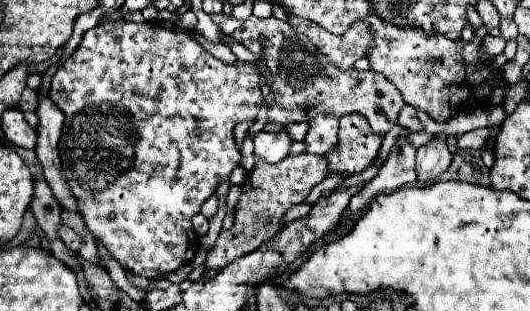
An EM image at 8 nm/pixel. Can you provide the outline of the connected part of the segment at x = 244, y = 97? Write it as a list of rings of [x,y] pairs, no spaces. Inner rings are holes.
[[[120,19],[120,21],[106,21],[84,33],[80,47],[56,71],[50,87],[50,99],[58,105],[58,109],[66,117],[58,149],[60,149],[64,175],[68,179],[68,185],[74,197],[78,199],[78,209],[80,209],[80,215],[84,217],[86,227],[106,245],[106,249],[124,269],[134,271],[136,275],[154,277],[168,271],[176,271],[180,265],[190,263],[200,247],[198,235],[192,229],[192,217],[200,213],[202,203],[216,191],[216,187],[224,179],[230,177],[232,169],[240,163],[240,157],[242,157],[234,145],[234,127],[242,121],[256,121],[258,113],[262,111],[264,97],[260,91],[260,69],[254,63],[238,61],[234,65],[228,65],[216,59],[190,33],[168,29],[164,25],[158,25],[156,21],[130,23]]]

